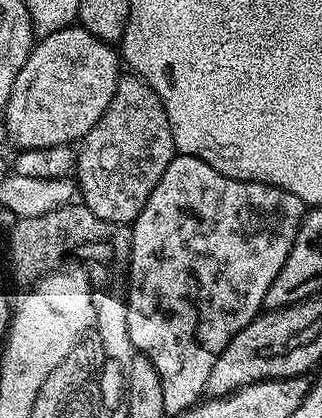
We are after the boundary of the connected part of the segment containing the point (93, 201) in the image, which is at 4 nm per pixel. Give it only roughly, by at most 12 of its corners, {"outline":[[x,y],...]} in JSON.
{"outline":[[122,74],[80,140],[80,202],[133,224],[171,165],[173,134],[147,81]]}

